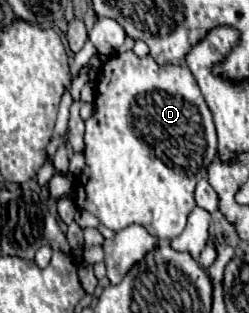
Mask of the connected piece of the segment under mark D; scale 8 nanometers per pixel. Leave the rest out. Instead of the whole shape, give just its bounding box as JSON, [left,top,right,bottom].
[82,50,216,240]

